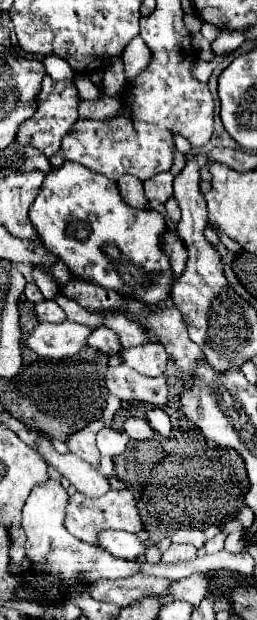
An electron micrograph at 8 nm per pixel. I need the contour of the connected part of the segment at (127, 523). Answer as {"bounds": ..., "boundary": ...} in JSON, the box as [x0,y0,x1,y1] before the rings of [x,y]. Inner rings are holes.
{"bounds":[65,489,143,543],"boundary":[[[123,489],[123,491],[109,491],[99,499],[89,499],[81,493],[75,493],[73,497],[69,497],[65,527],[77,539],[81,539],[85,543],[97,543],[97,533],[103,529],[121,529],[121,531],[129,531],[129,533],[139,533],[143,529],[143,523],[139,519],[139,511],[135,507],[133,493],[129,489]]]}

